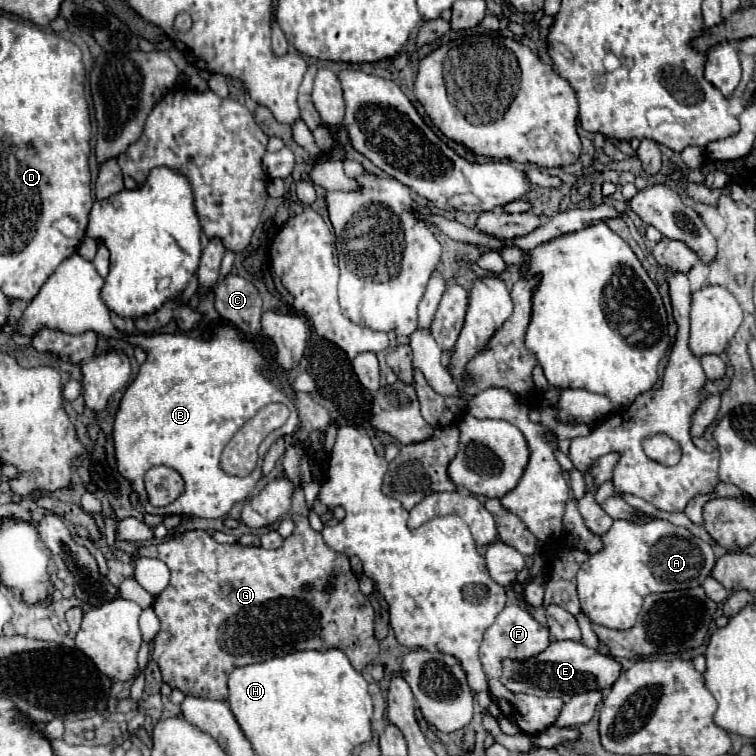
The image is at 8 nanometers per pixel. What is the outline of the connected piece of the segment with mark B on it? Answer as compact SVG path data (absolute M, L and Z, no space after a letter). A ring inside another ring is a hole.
M220 323L212 329L210 339L192 339L186 335L138 335L136 347L142 347L146 351L146 361L140 367L140 373L126 389L120 409L116 413L114 421L114 449L116 449L116 463L118 471L132 481L136 493L140 495L140 503L144 505L146 513L154 515L196 515L206 519L218 519L224 517L234 503L242 503L248 493L256 487L256 483L262 477L262 457L266 449L282 435L292 435L300 427L298 411L294 411L294 401L286 391L282 391L278 385L274 385L266 377L266 367L270 367L272 353L258 341L258 339L246 339L234 325ZM270 403L284 403L290 409L288 421L272 431L258 447L258 465L248 477L232 477L226 475L220 469L220 455L226 443L234 437L234 433L252 419L262 407ZM154 465L166 465L176 469L184 479L184 492L173 503L165 507L152 507L144 489L144 473Z

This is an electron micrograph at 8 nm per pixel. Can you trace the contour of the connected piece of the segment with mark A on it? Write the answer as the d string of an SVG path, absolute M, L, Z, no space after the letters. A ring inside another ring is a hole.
M652 519L642 525L636 521L614 521L600 539L604 543L602 551L590 553L576 579L582 611L592 623L608 629L630 629L646 595L698 587L716 565L710 543L664 519Z

